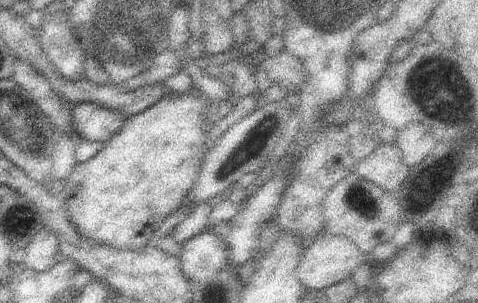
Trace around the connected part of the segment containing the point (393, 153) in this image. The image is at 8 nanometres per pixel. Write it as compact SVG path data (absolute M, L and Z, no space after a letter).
M396 142L381 144L361 162L357 162L355 170L365 180L377 184L383 190L398 193L409 172L401 158L401 150Z

